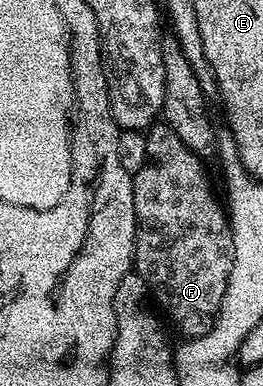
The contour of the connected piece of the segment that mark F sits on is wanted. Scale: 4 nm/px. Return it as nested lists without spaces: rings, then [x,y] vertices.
[[[154,122],[145,139],[145,164],[133,175],[135,197],[135,271],[149,284],[152,298],[169,314],[169,319],[182,331],[182,336],[192,337],[207,333],[213,326],[217,310],[227,293],[227,281],[233,268],[233,229],[229,226],[226,208],[217,200],[213,183],[205,172],[202,156],[196,155],[164,122]]]

